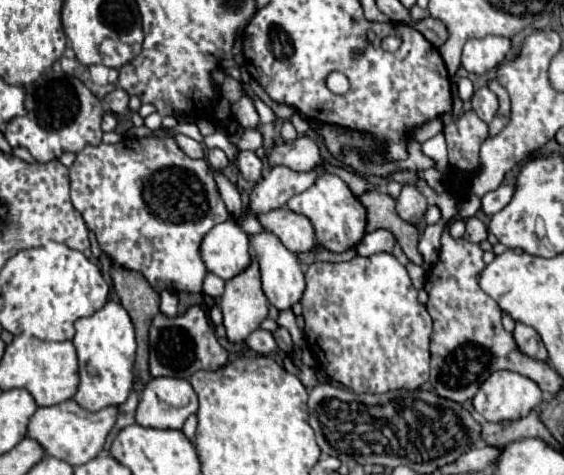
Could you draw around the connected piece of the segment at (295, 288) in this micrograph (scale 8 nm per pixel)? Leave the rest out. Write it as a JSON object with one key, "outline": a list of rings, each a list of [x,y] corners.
{"outline":[[[268,230],[250,236],[250,248],[252,248],[252,254],[256,256],[256,260],[260,264],[262,288],[264,288],[264,294],[270,300],[270,304],[276,306],[280,312],[286,308],[292,308],[302,298],[304,288],[306,288],[304,270],[302,270],[298,256],[294,252],[290,252],[274,232],[268,232]]]}

